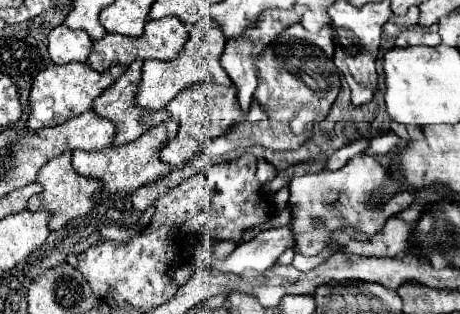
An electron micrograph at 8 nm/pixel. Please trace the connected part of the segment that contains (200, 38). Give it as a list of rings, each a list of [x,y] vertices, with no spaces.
[[[209,16],[201,18],[195,26],[191,26],[191,34],[187,44],[183,46],[181,54],[175,60],[161,62],[161,60],[145,60],[143,62],[143,74],[141,82],[135,92],[135,104],[145,110],[161,110],[167,106],[169,100],[173,100],[181,90],[197,84],[197,82],[211,82],[219,86],[231,86],[229,76],[225,76],[225,70],[219,64],[221,52],[225,46],[225,36],[221,36],[221,28],[209,20]]]

